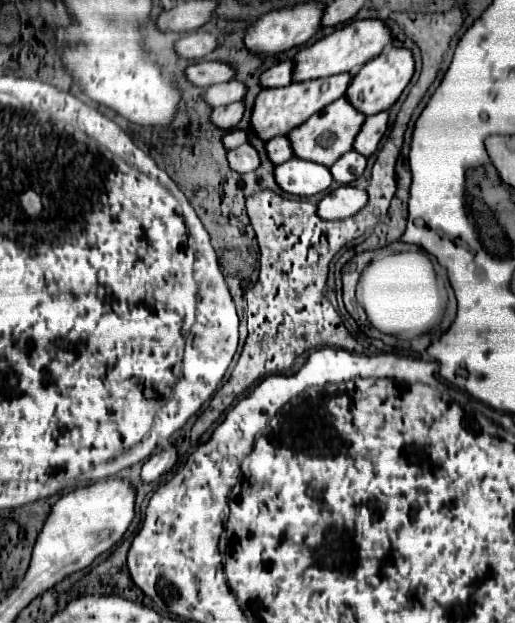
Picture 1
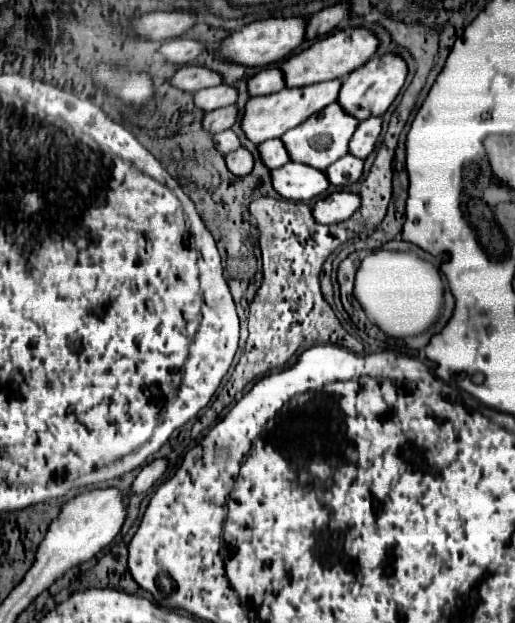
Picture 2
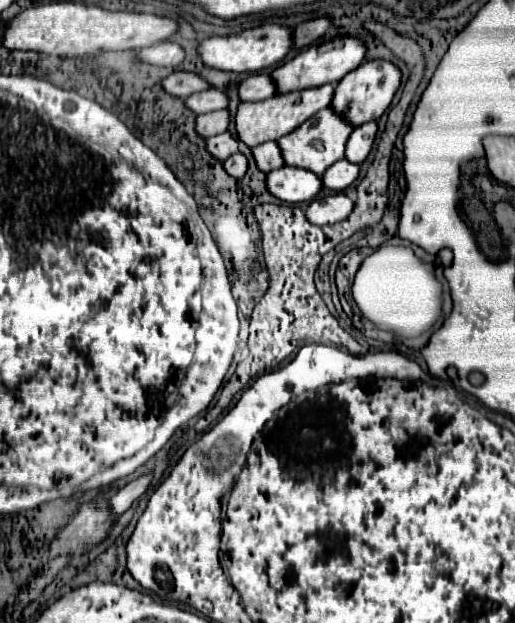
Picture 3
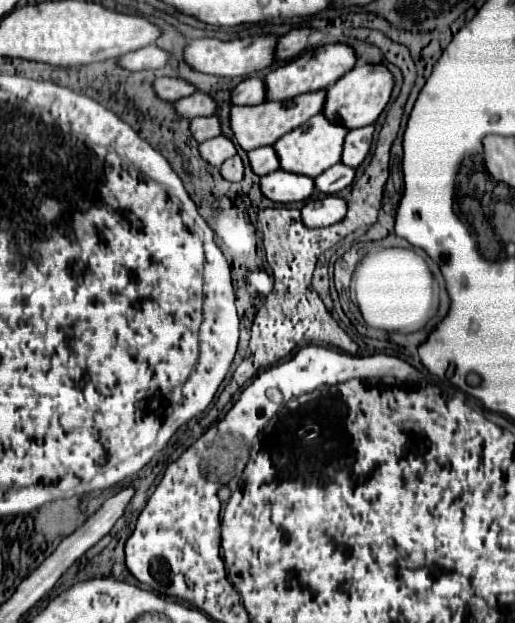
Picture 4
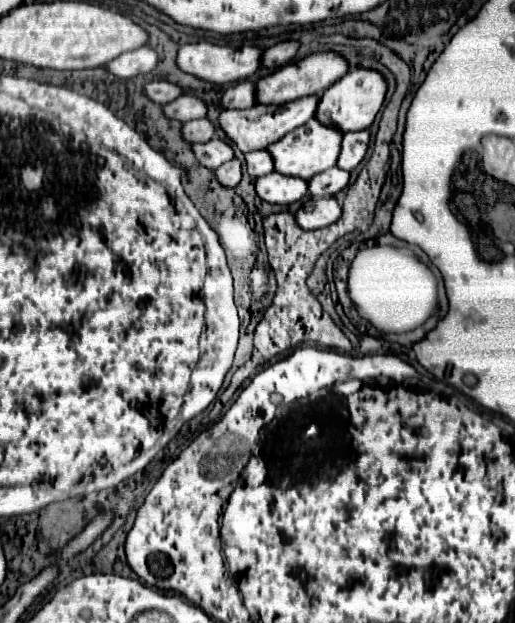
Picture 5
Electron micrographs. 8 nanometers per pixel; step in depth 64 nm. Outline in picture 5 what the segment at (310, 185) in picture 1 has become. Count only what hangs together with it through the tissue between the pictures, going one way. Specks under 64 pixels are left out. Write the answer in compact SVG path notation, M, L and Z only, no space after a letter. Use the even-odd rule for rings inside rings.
M278 172L266 174L262 178L256 180L256 194L270 204L292 204L298 202L300 198L304 198L308 192L308 184L300 178L292 178L292 176L282 176Z

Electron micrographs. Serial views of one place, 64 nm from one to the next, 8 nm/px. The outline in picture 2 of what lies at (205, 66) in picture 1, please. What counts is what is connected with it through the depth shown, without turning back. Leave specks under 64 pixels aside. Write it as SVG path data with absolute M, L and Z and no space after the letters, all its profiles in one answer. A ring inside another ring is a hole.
M182 66L176 70L176 74L170 78L170 84L182 92L196 92L202 88L212 88L222 84L222 78L204 68L204 66Z

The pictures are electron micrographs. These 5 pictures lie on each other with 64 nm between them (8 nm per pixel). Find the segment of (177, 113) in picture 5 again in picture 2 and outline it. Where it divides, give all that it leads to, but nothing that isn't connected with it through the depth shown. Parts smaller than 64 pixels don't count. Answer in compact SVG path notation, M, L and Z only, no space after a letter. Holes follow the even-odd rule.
M224 84L194 92L194 104L200 110L204 110L204 112L210 112L210 110L216 110L216 108L222 108L222 106L236 104L236 98L238 98L236 90L230 88L230 86L224 86Z

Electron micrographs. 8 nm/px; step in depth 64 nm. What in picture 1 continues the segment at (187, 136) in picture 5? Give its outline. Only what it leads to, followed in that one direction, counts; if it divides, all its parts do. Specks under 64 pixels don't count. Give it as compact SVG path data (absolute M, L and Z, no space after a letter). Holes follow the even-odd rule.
M234 102L234 104L226 104L226 106L214 108L212 114L210 114L210 120L212 120L212 124L216 128L230 130L240 122L242 114L244 114L244 104L242 102Z

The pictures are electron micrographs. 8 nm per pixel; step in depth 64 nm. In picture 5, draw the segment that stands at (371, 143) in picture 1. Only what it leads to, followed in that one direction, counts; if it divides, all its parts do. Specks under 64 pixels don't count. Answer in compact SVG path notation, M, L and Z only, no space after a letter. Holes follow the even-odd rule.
M368 130L344 134L344 138L342 138L342 150L340 150L336 166L340 166L346 172L354 170L362 162L364 154L368 150L368 140L370 140Z

